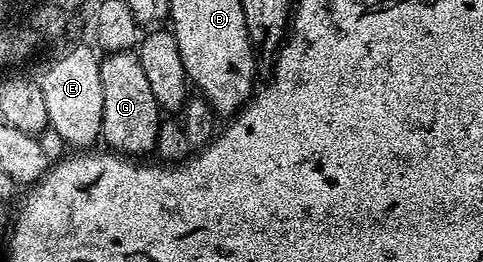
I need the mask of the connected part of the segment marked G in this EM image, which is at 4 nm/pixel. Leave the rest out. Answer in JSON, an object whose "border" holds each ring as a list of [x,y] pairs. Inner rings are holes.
{"border":[[[113,51],[111,53],[105,54],[103,58],[100,59],[100,72],[102,73],[102,139],[109,148],[115,149],[117,152],[123,153],[129,157],[144,157],[144,155],[149,151],[149,153],[155,152],[156,149],[156,138],[158,137],[158,129],[160,128],[162,122],[162,109],[158,105],[158,101],[154,97],[154,92],[150,90],[150,85],[146,82],[146,73],[142,70],[142,65],[140,64],[139,54],[133,53],[132,51]]]}

